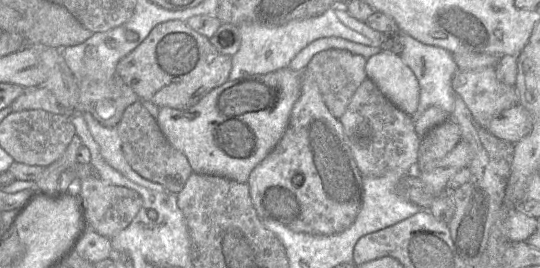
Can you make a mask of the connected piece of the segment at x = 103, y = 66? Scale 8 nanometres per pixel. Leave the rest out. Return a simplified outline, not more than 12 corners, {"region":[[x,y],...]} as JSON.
{"region":[[128,21],[62,49],[73,75],[112,80],[139,46]]}

